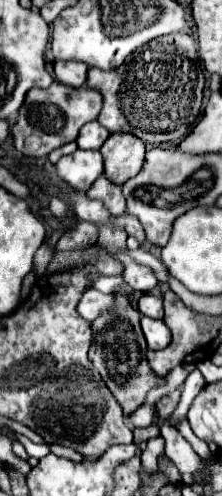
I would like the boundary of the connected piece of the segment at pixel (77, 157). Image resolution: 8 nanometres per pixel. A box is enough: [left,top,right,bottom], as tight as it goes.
[56,149,104,191]

